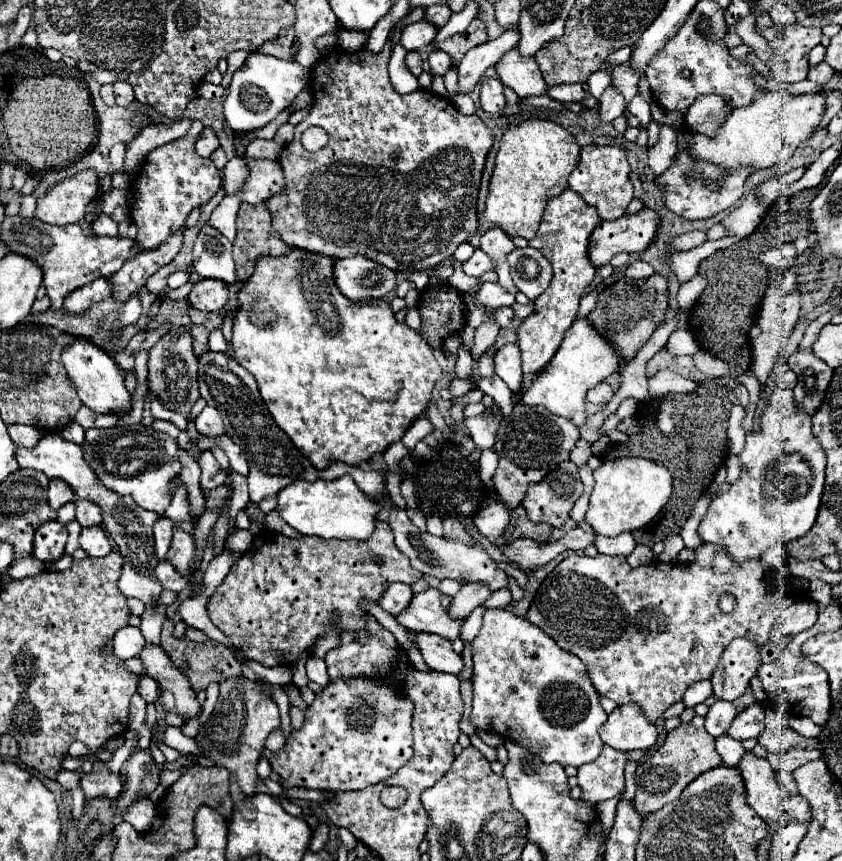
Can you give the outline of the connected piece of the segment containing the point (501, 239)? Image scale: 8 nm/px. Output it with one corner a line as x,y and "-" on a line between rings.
490,228
482,234
480,238
480,248
494,258
496,262
496,272
498,272
498,282
502,288
506,288
510,294
518,294
518,288
516,284
512,282
510,278
510,272
508,272
508,262
506,262
506,256
512,252
514,244
512,244
512,238
508,234
504,234
500,228

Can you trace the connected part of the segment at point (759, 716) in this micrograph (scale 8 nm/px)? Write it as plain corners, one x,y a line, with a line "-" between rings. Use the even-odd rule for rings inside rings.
752,704
734,718
728,736
734,740
748,740
758,738
762,730
764,730
764,710
760,704

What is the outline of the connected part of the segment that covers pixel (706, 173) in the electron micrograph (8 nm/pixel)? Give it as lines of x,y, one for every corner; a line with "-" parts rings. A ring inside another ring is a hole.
680,152
678,160
662,176
658,176
656,184
662,192
664,204
674,214
686,220
702,220
702,218
712,218
714,214
734,206
742,198
744,182
750,174
752,170
736,170
736,174
728,174
728,170
710,166
710,162
696,162
688,158
686,152

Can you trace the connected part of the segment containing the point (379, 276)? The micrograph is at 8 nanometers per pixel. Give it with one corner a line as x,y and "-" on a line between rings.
344,258
336,262
336,284
350,300
380,300
396,290
396,272
370,258

